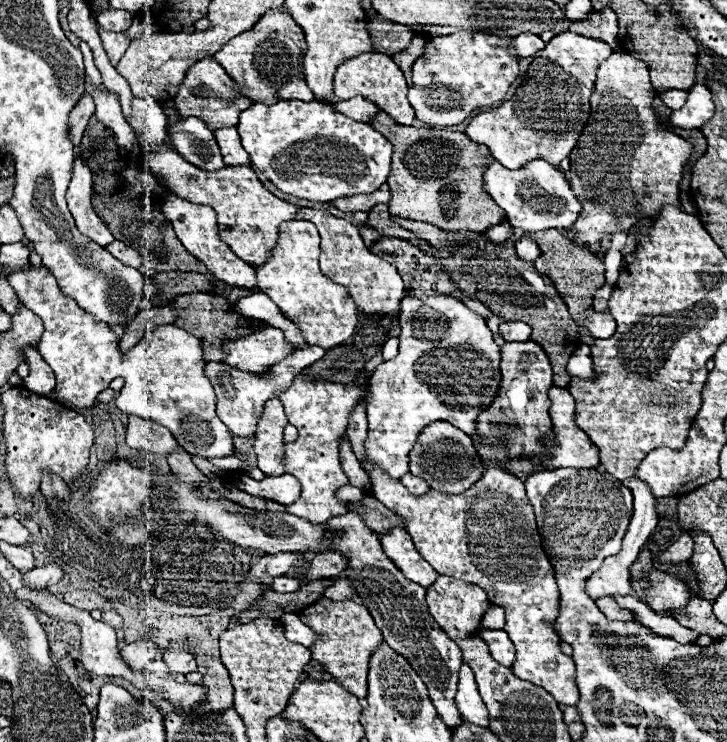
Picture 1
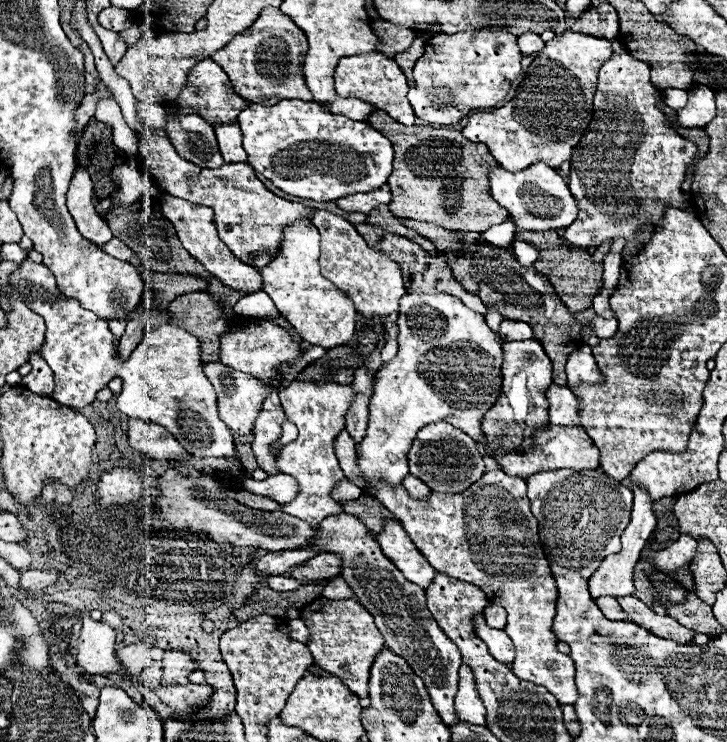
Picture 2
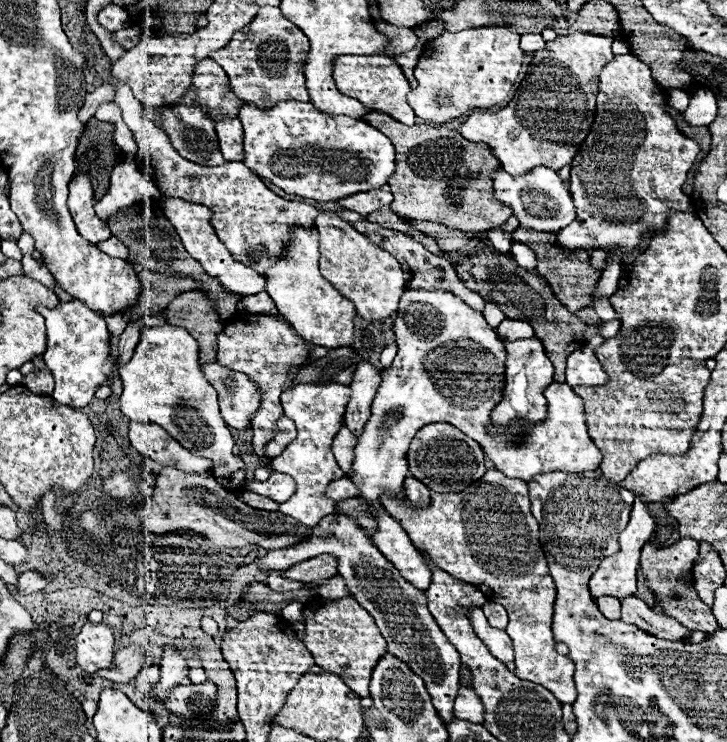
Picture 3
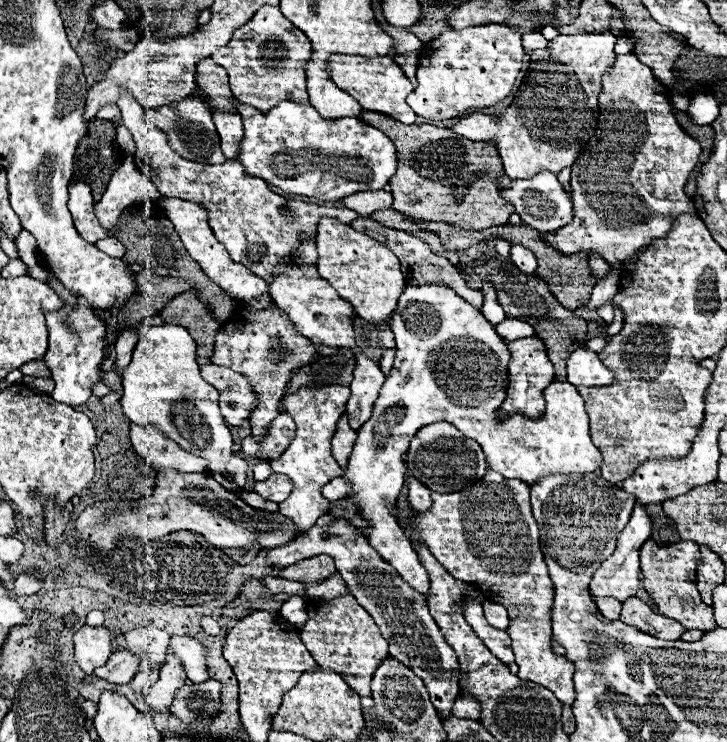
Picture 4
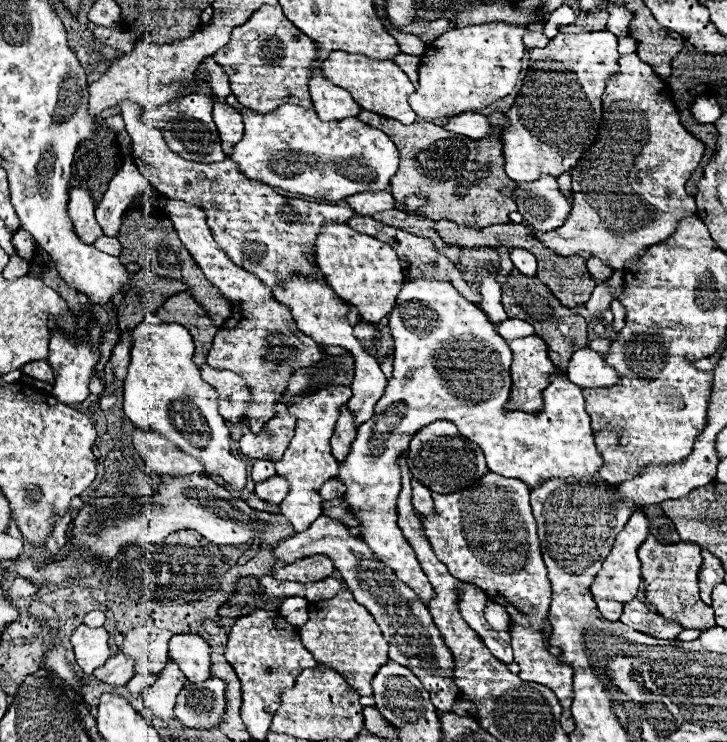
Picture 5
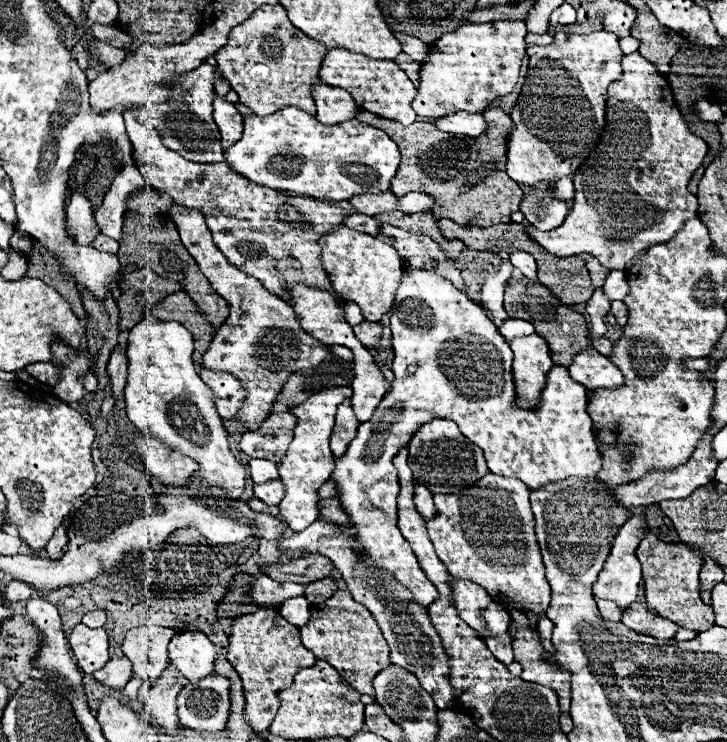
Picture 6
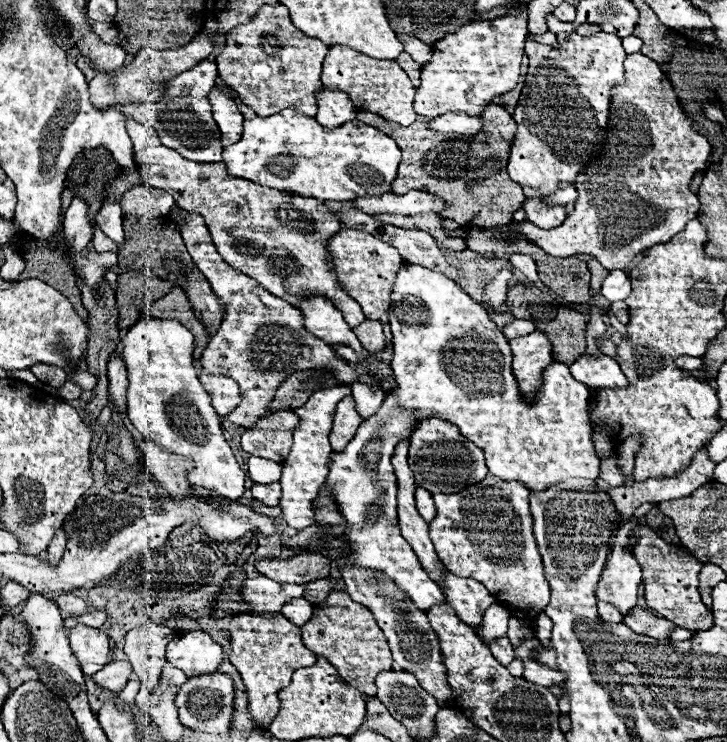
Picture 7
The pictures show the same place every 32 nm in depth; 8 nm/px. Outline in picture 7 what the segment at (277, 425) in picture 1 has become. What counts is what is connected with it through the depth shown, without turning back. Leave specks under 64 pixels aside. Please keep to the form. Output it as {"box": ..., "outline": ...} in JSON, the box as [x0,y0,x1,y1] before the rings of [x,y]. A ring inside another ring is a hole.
{"box":[182,210,356,428],"outline":[[[182,210],[182,216],[182,240],[194,264],[208,278],[212,290],[216,292],[216,296],[220,296],[220,300],[224,300],[226,306],[224,322],[202,354],[204,372],[228,374],[240,384],[242,402],[232,414],[228,414],[226,420],[244,428],[256,426],[256,420],[268,414],[270,402],[274,400],[280,384],[298,370],[330,366],[336,378],[344,382],[344,386],[352,386],[352,382],[356,380],[356,370],[348,362],[338,358],[332,346],[324,344],[322,340],[316,340],[316,336],[312,336],[304,328],[304,318],[300,316],[300,312],[282,298],[272,296],[250,276],[226,264],[224,258],[216,252],[216,246],[212,244],[210,232],[200,214]]]}

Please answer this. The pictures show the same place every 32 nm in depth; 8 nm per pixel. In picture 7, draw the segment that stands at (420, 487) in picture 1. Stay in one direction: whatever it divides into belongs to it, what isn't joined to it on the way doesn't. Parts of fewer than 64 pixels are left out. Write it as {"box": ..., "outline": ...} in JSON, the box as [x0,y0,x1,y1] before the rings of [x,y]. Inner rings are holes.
{"box":[416,488,436,522],"outline":[[[416,488],[416,508],[420,512],[420,516],[430,522],[434,520],[436,516],[436,508],[434,508],[434,500],[432,500],[432,494],[426,490],[426,488]]]}

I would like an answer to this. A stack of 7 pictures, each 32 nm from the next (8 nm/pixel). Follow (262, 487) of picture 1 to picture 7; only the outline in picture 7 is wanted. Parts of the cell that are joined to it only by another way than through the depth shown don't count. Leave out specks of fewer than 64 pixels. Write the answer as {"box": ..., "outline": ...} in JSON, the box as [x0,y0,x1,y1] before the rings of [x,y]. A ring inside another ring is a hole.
{"box":[252,482,282,506],"outline":[[[280,482],[254,484],[252,486],[252,496],[254,496],[254,500],[264,502],[266,506],[278,506],[280,496],[282,496],[282,486],[280,486]]]}

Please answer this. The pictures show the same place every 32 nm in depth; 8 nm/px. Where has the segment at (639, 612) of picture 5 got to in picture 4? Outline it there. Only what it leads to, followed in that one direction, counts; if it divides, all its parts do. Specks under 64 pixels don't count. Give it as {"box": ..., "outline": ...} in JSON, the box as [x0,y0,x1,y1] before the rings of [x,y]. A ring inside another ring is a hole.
{"box":[622,598,686,640],"outline":[[[628,598],[622,602],[622,622],[662,640],[678,640],[686,632],[682,624],[666,618],[664,614],[656,614],[648,604],[638,598]]]}

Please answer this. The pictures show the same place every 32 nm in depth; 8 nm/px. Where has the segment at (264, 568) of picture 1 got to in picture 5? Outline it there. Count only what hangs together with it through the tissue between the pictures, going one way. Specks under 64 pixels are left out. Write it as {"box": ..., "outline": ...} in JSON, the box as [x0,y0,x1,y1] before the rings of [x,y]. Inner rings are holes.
{"box":[274,516,458,712],"outline":[[[320,516],[308,530],[298,532],[296,536],[280,542],[280,546],[274,548],[274,558],[280,564],[292,564],[296,560],[302,560],[304,556],[314,554],[326,554],[334,560],[336,570],[342,574],[348,590],[354,594],[356,602],[362,604],[380,626],[384,638],[390,644],[390,660],[404,664],[408,670],[412,670],[424,684],[424,688],[432,696],[432,704],[440,712],[450,712],[452,704],[456,702],[458,688],[454,684],[454,658],[450,648],[444,644],[426,604],[416,596],[412,588],[408,588],[392,568],[384,566],[368,544],[352,532],[350,526],[332,520],[328,516]]]}

